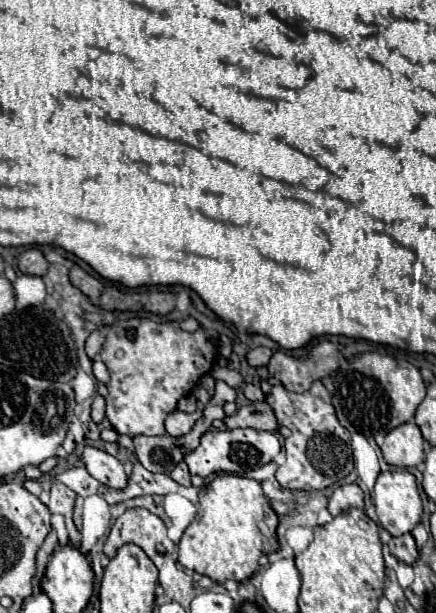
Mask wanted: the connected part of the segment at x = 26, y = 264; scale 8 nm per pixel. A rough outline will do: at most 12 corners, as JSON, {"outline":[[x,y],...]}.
{"outline":[[39,248],[19,254],[17,266],[23,274],[45,276],[49,262]]}

